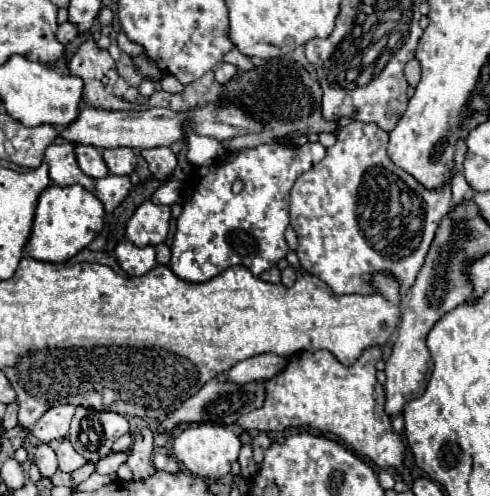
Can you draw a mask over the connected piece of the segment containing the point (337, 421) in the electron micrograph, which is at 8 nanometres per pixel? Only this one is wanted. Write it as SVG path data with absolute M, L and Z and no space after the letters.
M373 346L369 350L365 350L361 354L361 358L345 368L343 364L339 364L331 352L327 350L317 350L317 352L299 352L287 358L287 366L273 378L263 380L265 386L265 404L245 416L239 418L239 426L245 430L261 430L261 432L281 432L289 426L309 426L315 428L319 432L329 432L335 434L337 438L341 438L347 446L351 446L357 454L369 458L375 466L379 468L391 468L391 466L399 466L403 462L403 442L399 438L399 434L393 432L391 428L391 420L387 416L387 412L383 410L381 404L381 386L377 384L375 378L375 364L381 360L381 346Z

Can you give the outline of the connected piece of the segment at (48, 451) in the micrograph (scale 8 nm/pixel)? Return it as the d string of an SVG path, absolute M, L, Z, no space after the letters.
M41 444L37 448L33 462L39 466L41 476L45 476L45 478L51 478L57 472L57 456L55 456L55 450L51 446L47 446L47 444Z

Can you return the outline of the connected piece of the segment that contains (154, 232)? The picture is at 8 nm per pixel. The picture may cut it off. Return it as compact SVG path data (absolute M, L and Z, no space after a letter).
M147 200L129 218L125 236L139 248L157 246L157 244L165 242L165 238L167 238L169 218L171 218L169 206L159 206L159 204L153 204Z

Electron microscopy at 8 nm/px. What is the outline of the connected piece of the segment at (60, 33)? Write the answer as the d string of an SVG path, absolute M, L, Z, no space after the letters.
M71 22L61 24L59 30L57 30L57 40L59 40L61 44L69 44L73 38L77 38L77 26L71 24Z

